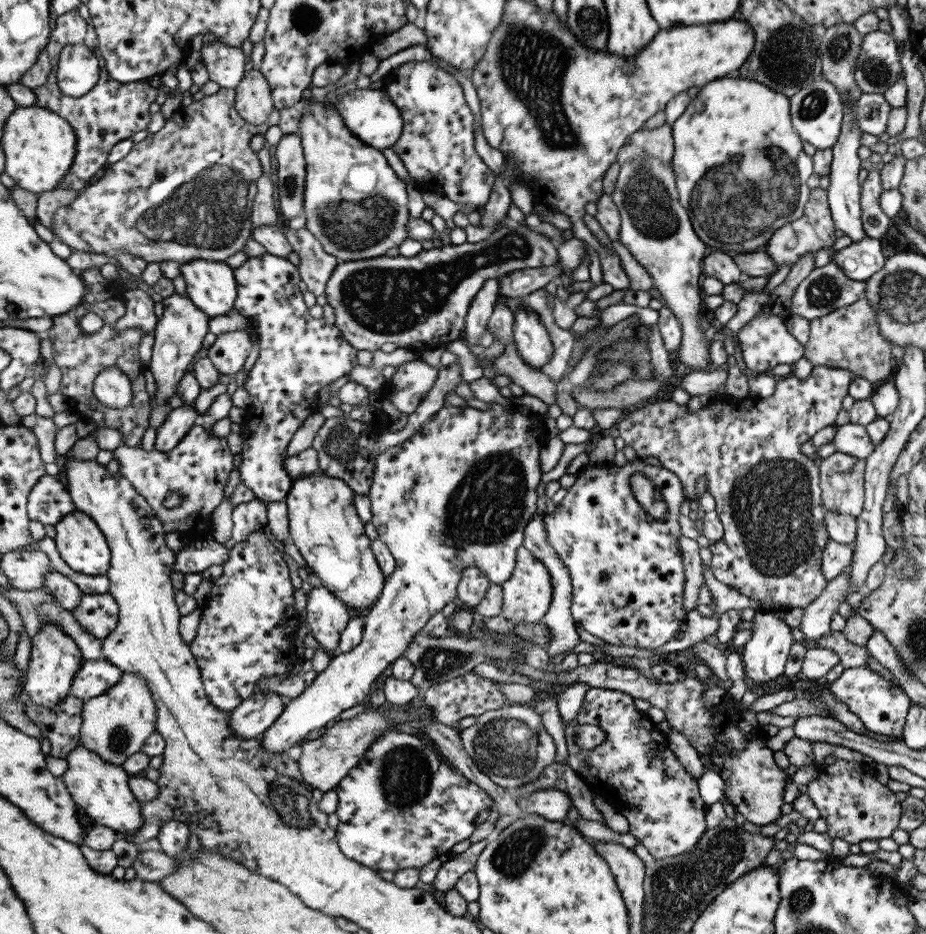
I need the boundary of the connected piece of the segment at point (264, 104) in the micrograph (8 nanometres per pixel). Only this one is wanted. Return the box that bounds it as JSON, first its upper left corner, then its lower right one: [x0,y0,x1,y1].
[234,70,273,126]

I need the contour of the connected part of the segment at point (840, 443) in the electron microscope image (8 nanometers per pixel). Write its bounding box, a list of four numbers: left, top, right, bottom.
[832,422,874,460]

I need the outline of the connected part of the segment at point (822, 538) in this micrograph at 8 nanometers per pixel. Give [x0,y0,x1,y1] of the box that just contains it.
[618,366,853,612]

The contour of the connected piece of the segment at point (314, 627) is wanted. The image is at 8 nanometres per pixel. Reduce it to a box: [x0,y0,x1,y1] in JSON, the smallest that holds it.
[306,582,350,651]

